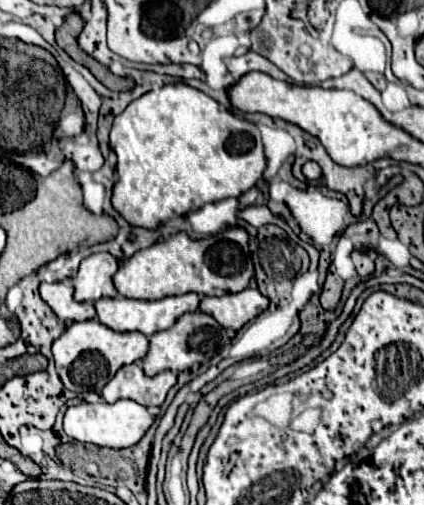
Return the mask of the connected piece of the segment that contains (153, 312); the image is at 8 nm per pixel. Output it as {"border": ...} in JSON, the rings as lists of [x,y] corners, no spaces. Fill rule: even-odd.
{"border":[[[185,293],[181,297],[165,297],[159,301],[139,301],[139,299],[127,299],[127,297],[115,297],[115,299],[99,299],[95,303],[97,319],[113,329],[113,331],[139,331],[143,335],[153,335],[155,331],[169,329],[183,313],[193,313],[199,307],[199,295],[197,293]]]}

